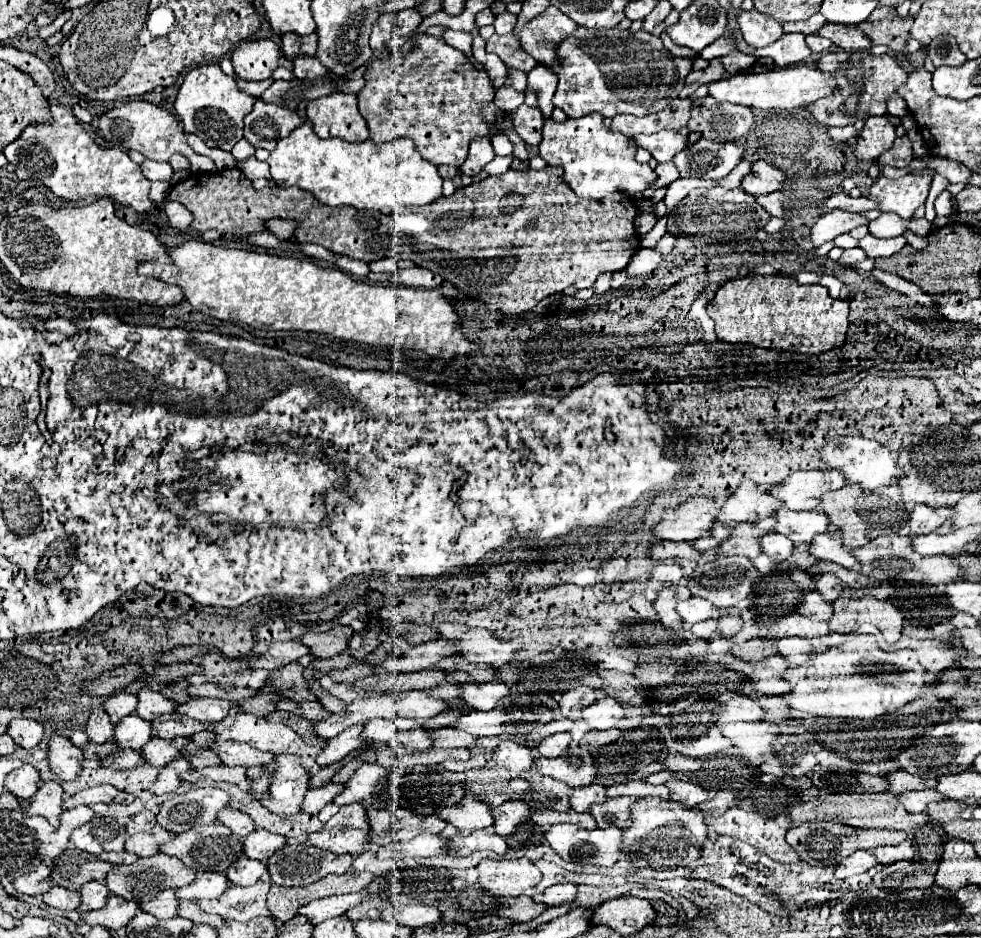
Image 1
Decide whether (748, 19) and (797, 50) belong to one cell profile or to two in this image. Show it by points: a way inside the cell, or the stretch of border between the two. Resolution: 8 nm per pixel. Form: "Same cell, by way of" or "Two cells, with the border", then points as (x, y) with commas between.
Two cells, with the border (738, 25), (744, 40), (750, 46), (756, 48), (772, 44), (783, 33)

